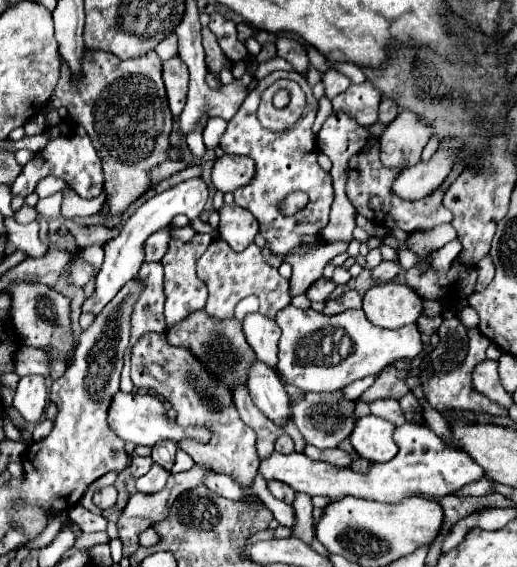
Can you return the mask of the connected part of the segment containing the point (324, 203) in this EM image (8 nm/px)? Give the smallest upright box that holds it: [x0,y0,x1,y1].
[219,89,333,255]

